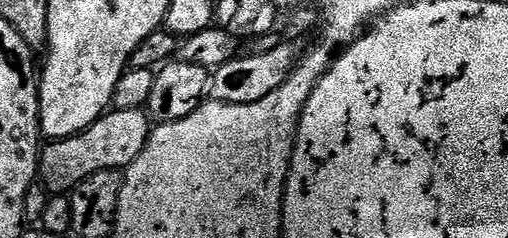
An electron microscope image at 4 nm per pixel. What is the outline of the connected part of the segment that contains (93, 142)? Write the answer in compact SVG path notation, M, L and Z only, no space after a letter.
M110 110L102 115L100 119L94 121L93 125L88 127L86 131L80 131L79 134L73 135L69 139L59 139L50 142L42 150L39 156L40 182L43 184L46 192L69 193L72 192L73 188L78 187L80 183L87 181L87 177L91 177L95 173L100 171L121 171L126 167L130 167L135 161L135 157L139 157L139 153L143 153L143 145L147 145L150 130L151 119L144 110Z

